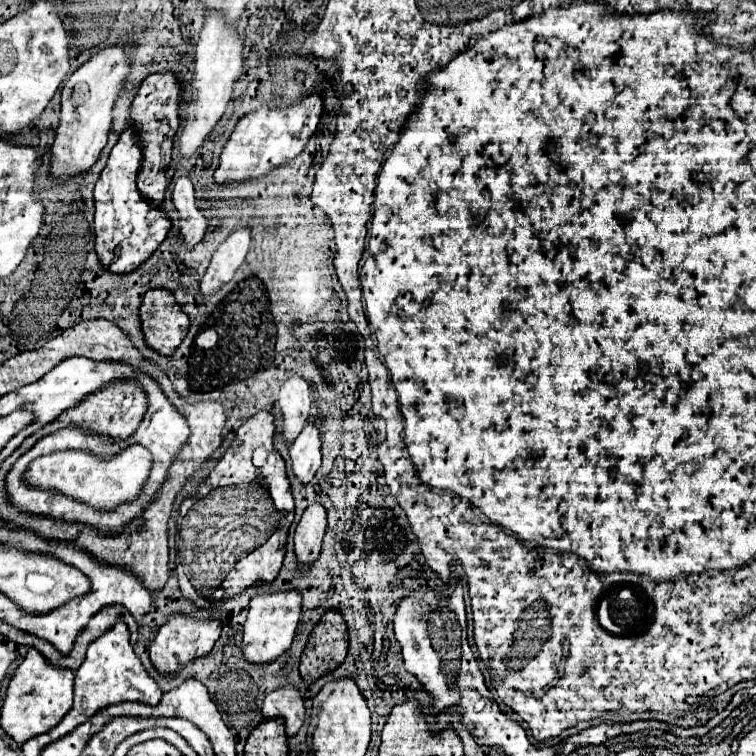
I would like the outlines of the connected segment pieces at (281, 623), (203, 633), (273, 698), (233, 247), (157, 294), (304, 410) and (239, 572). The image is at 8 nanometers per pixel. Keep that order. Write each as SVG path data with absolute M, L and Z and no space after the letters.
M298 589L254 595L250 599L250 611L244 623L244 639L242 639L244 657L250 663L270 663L278 655L282 655L292 645L300 611L302 611L302 595Z
M170 615L164 625L160 625L156 637L150 643L150 659L160 673L174 673L180 665L192 661L194 657L206 655L220 637L220 621L218 619L192 619L190 615Z
M284 685L266 695L262 705L264 717L284 717L288 737L296 735L300 725L304 723L304 697L298 687Z
M250 227L236 229L226 237L226 241L212 255L206 275L200 281L200 291L204 299L208 299L214 291L220 289L220 285L232 279L234 271L244 263L248 247L250 247Z
M150 289L140 307L146 343L162 355L174 353L188 333L190 319L170 289Z
M292 375L288 381L284 381L280 389L280 409L284 415L284 439L294 441L302 427L308 421L310 411L310 385L304 377Z
M276 533L264 545L260 545L244 559L240 559L220 585L224 589L224 595L234 597L244 587L256 581L274 581L282 567L284 545L286 545L286 535Z

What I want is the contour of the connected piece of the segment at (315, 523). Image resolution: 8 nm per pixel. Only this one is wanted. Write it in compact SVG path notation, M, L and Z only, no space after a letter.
M312 503L304 509L302 519L294 533L296 557L300 563L312 563L318 557L324 533L326 533L326 509L320 503Z

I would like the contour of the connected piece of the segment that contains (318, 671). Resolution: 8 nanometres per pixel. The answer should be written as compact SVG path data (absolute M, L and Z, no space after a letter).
M330 609L312 629L300 659L300 675L314 681L336 669L348 653L348 625L338 609Z

